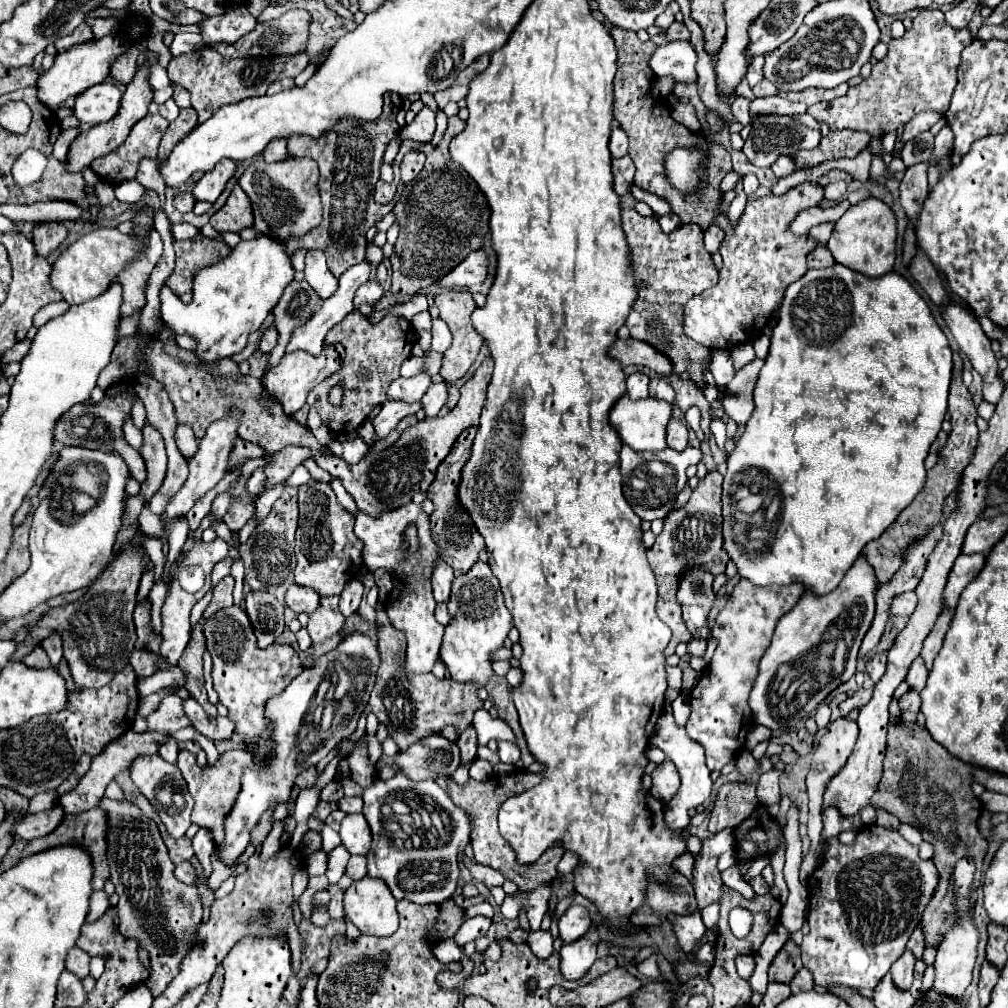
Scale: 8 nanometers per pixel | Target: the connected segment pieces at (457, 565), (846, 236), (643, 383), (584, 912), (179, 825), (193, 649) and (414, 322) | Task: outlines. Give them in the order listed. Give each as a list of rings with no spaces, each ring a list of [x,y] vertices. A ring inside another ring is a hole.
[[[471,426],[461,432],[461,436],[453,444],[447,458],[439,464],[435,480],[427,490],[427,498],[435,504],[435,512],[429,516],[431,518],[431,534],[433,534],[433,540],[441,552],[443,560],[455,570],[455,576],[465,574],[477,562],[479,552],[485,550],[485,540],[481,538],[481,534],[477,534],[477,528],[473,526],[469,512],[461,506],[461,502],[457,502],[457,486],[461,484],[461,470],[463,470],[465,462],[469,460],[475,434],[477,434],[477,426]]]
[[[869,196],[865,202],[851,206],[835,224],[827,242],[835,262],[841,262],[869,278],[879,278],[893,270],[897,258],[897,218],[895,212],[881,200]]]
[[[641,372],[627,376],[627,396],[633,400],[649,398],[649,376]]]
[[[569,906],[567,912],[559,918],[559,936],[563,942],[573,942],[581,938],[591,928],[591,916],[585,906]]]
[[[159,754],[139,756],[129,766],[131,780],[139,788],[139,792],[151,802],[155,812],[159,814],[161,822],[167,826],[169,834],[173,838],[181,838],[187,828],[191,826],[191,810],[193,810],[193,798],[185,786],[181,770],[177,770],[177,764],[167,764]]]
[[[197,624],[191,632],[191,642],[185,648],[185,654],[179,660],[181,670],[187,672],[187,690],[189,694],[203,706],[209,716],[217,716],[217,708],[207,700],[207,692],[203,686],[203,652],[205,652],[205,634],[201,624]]]
[[[428,310],[422,311],[411,319],[411,325],[416,330],[431,330],[432,326],[432,317],[429,314]]]

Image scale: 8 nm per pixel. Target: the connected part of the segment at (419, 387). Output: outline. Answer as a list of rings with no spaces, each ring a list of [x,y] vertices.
[[[419,372],[417,376],[411,378],[397,378],[391,382],[387,390],[389,400],[405,400],[405,402],[419,402],[425,390],[433,384],[431,376],[427,372]]]

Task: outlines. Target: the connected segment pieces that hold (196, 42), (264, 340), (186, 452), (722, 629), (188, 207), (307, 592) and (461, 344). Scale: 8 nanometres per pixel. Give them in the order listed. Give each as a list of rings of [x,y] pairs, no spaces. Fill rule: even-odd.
[[[179,33],[174,36],[173,42],[169,46],[172,55],[181,55],[195,49],[203,47],[202,36],[195,33]]]
[[[269,326],[269,328],[265,328],[265,332],[263,332],[263,336],[261,336],[259,348],[261,348],[265,354],[269,354],[269,352],[275,348],[275,344],[277,344],[277,330],[275,330],[275,326]]]
[[[177,424],[175,442],[177,442],[179,452],[181,452],[185,458],[191,458],[191,456],[197,452],[197,438],[195,438],[191,426],[181,426],[181,424]]]
[[[741,578],[727,598],[725,608],[717,614],[711,628],[711,638],[717,642],[717,648],[707,672],[703,672],[701,680],[691,690],[691,716],[685,726],[689,738],[705,748],[709,770],[721,770],[745,748],[745,736],[755,726],[749,710],[749,690],[753,688],[753,678],[757,678],[757,662],[769,648],[779,618],[797,604],[803,592],[805,590],[801,590],[797,582],[761,588]]]
[[[189,190],[175,196],[175,208],[179,212],[191,212],[193,210],[193,204],[195,204],[195,198],[193,198],[193,194]]]
[[[293,584],[293,586],[287,590],[287,606],[289,606],[291,610],[295,610],[297,614],[299,614],[299,612],[311,614],[313,610],[317,610],[319,600],[321,600],[321,596],[319,596],[317,592],[313,592],[311,588],[305,588],[305,586]]]
[[[445,290],[437,296],[437,308],[443,320],[449,324],[453,334],[453,344],[447,348],[447,382],[455,382],[465,376],[465,372],[475,362],[483,338],[471,326],[471,312],[475,302],[467,290]]]

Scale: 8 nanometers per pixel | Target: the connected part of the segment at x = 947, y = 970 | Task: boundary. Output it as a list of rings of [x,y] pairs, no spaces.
[[[959,860],[953,872],[955,878],[955,894],[957,894],[957,910],[959,910],[959,922],[945,934],[945,940],[941,942],[941,946],[937,948],[937,960],[935,960],[935,982],[933,988],[939,994],[945,994],[949,998],[961,1000],[965,988],[971,984],[971,972],[973,972],[973,964],[975,964],[975,956],[977,956],[977,942],[979,942],[979,934],[973,926],[973,912],[971,912],[971,902],[969,902],[969,886],[973,882],[973,872],[975,872],[975,864],[969,860]]]

